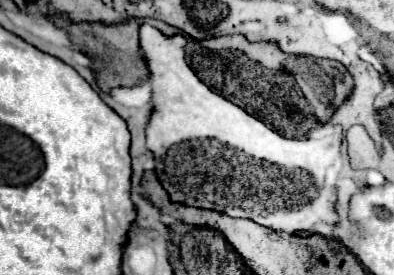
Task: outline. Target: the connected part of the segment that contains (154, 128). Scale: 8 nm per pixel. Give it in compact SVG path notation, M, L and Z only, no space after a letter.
M146 23L138 25L138 35L140 53L150 71L148 83L152 85L152 113L146 123L146 147L156 159L154 173L172 203L222 211L230 217L252 219L258 225L286 233L308 231L314 223L334 223L338 219L332 201L334 189L324 185L324 171L340 153L336 149L340 149L344 137L344 129L338 123L330 119L312 129L310 135L302 139L282 137L260 119L248 115L238 105L210 91L194 75L194 71L184 61L184 53L180 51L180 47L184 47L182 41L186 41L184 37L166 37Z

